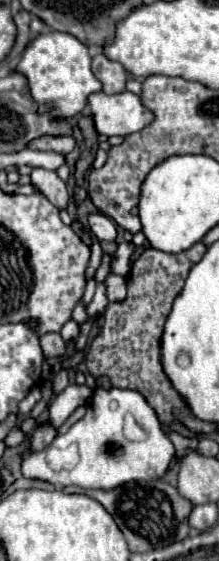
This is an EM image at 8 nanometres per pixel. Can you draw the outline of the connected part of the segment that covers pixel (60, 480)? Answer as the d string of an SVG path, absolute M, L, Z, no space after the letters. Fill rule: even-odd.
M95 389L91 403L87 405L87 413L83 419L79 419L67 433L55 437L53 445L57 449L65 449L65 445L77 443L79 449L79 461L73 469L59 469L55 471L47 463L47 453L31 453L27 459L23 459L21 473L27 479L39 479L47 481L51 485L79 485L85 489L115 489L127 481L151 481L161 479L167 471L167 465L171 463L171 457L175 455L173 443L163 433L161 423L155 415L155 411L145 403L145 397L131 389ZM125 413L131 413L133 417L139 417L139 427L147 433L143 441L129 441L123 437L123 417Z

